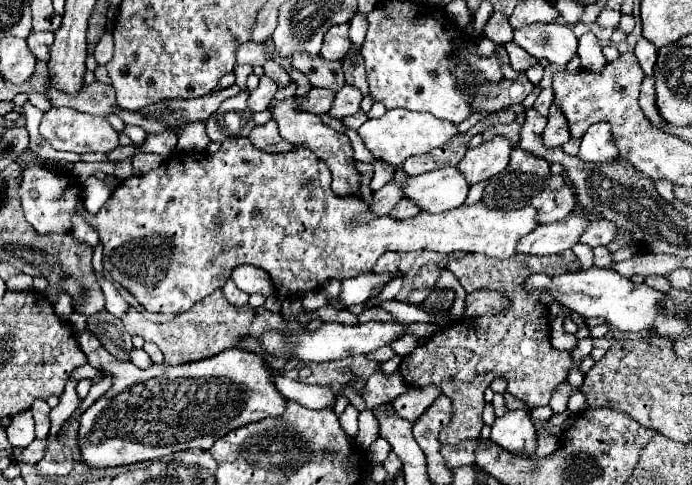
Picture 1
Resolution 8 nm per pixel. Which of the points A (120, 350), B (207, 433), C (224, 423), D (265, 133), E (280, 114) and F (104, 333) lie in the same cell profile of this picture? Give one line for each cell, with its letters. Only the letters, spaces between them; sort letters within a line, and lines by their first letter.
A F
B C
D
E

